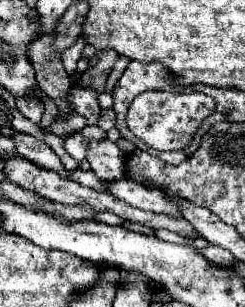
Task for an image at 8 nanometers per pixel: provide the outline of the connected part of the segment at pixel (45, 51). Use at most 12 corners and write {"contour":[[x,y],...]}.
{"contour":[[44,34],[28,48],[38,86],[60,112],[72,80],[54,50],[54,34]]}

